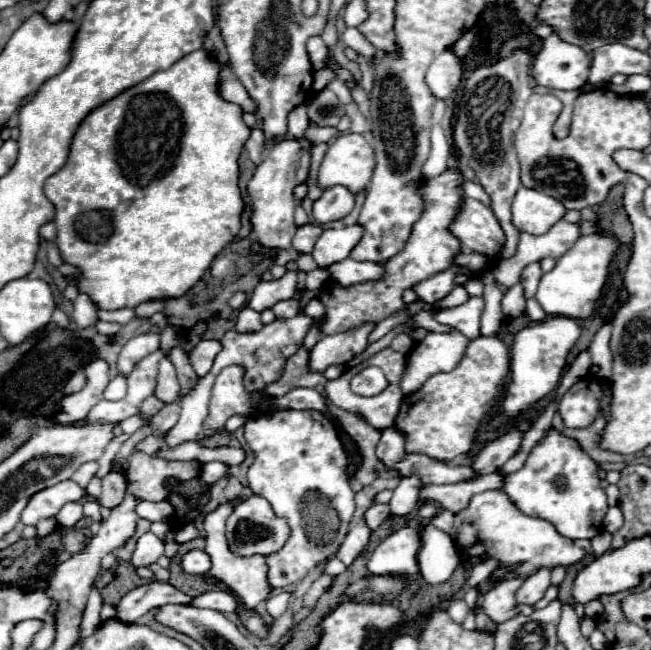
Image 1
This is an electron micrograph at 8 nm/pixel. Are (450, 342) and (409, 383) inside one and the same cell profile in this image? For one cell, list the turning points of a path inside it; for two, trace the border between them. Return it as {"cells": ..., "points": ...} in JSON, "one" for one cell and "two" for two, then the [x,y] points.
{"cells":"one","points":[[428,360]]}

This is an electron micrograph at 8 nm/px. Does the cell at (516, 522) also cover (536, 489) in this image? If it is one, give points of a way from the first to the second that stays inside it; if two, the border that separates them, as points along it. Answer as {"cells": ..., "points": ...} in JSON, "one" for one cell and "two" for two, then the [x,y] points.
{"cells":"two","points":[[503,491],[508,496],[508,499],[511,499],[512,505],[518,511],[521,511],[524,515],[544,519],[548,523]]}

